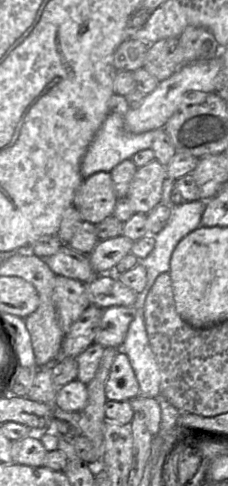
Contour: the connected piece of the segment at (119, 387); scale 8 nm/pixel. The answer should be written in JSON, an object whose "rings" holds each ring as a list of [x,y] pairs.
{"rings":[[[118,350],[105,384],[107,400],[130,401],[140,394],[139,384],[128,356]]]}

